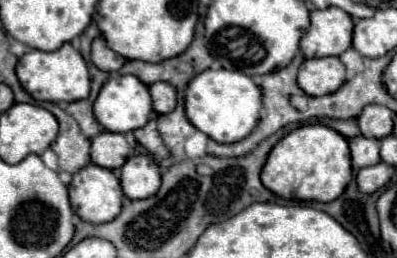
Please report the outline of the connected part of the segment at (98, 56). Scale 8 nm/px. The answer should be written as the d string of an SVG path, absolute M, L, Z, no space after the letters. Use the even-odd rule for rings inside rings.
M98 36L98 38L92 42L92 62L94 62L100 70L104 70L104 72L116 72L116 70L122 68L122 64L126 62L126 58L120 56L120 54L116 54L116 52L112 52L112 50L106 46L104 38Z

